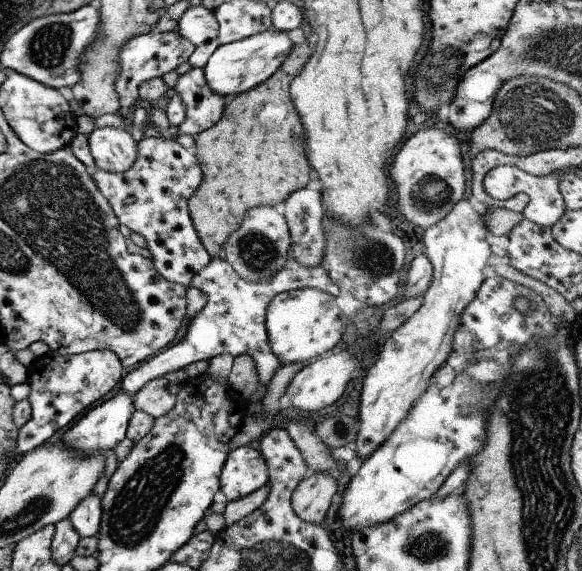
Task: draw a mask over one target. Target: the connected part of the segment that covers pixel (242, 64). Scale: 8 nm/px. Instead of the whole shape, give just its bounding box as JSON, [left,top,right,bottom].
[203,29,295,99]

